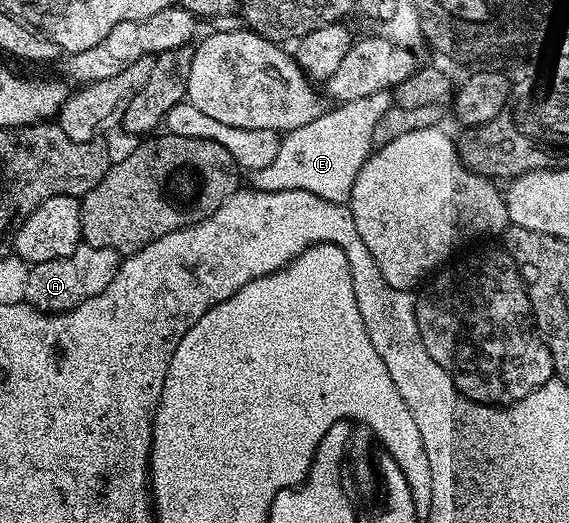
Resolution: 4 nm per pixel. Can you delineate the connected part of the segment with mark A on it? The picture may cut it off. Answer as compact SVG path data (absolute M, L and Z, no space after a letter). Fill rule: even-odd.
M81 242L72 255L36 263L29 268L25 300L39 311L49 313L72 311L82 301L100 295L102 289L106 289L106 285L114 281L121 262L121 256L110 248L92 247L89 243Z

